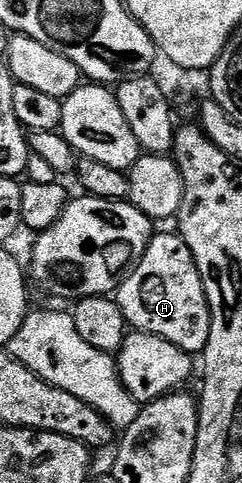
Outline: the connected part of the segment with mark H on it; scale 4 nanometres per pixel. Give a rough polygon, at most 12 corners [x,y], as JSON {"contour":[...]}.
{"contour":[[156,233],[124,277],[128,327],[192,356],[211,309],[193,252]]}

